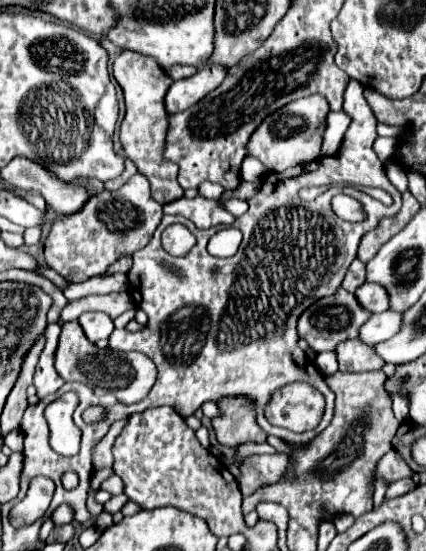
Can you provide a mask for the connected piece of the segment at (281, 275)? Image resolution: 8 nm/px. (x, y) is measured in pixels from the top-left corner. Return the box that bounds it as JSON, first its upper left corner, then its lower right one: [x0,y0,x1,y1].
[16,178,402,531]

